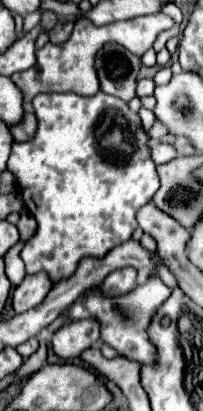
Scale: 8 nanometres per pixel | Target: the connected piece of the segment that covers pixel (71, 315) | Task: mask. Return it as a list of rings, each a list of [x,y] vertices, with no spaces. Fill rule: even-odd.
[[[158,275],[148,277],[142,285],[134,287],[132,291],[120,295],[120,297],[108,297],[102,293],[100,287],[92,287],[86,291],[84,297],[78,297],[68,309],[64,309],[60,315],[66,321],[80,321],[80,319],[96,319],[100,323],[100,339],[116,349],[122,357],[138,363],[138,365],[152,365],[156,363],[156,347],[148,339],[148,325],[152,317],[156,315],[156,309],[164,305],[164,301],[170,297],[170,287],[162,283]]]

